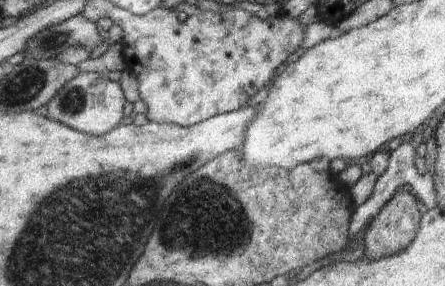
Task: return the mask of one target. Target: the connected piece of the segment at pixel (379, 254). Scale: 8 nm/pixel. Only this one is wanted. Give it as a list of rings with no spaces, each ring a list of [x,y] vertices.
[[[396,192],[393,197],[379,210],[379,213],[370,221],[365,233],[364,255],[366,259],[378,260],[403,251],[417,235],[420,228],[422,213],[419,212],[413,192]]]

